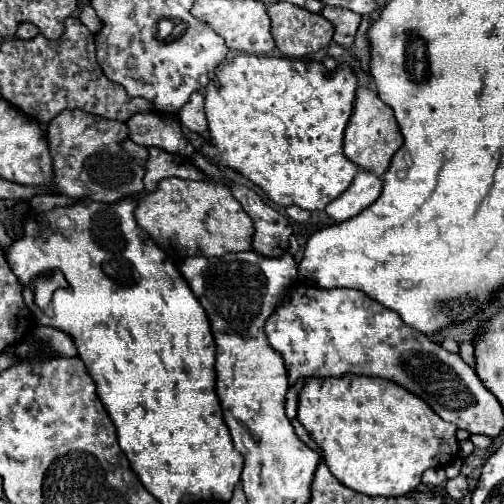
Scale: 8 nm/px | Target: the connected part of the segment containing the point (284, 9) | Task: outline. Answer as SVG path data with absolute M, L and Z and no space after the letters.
M274 2L274 4L268 6L268 16L272 20L272 36L274 36L274 42L276 42L278 50L282 52L282 56L302 58L302 56L308 56L312 52L318 52L318 50L326 48L332 42L334 26L326 18L322 18L322 14L308 12L308 10L300 8L300 6L294 6L294 4Z

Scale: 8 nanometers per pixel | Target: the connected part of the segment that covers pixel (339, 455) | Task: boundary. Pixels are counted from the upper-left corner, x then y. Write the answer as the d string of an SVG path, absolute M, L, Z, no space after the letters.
M354 374L344 378L308 378L298 398L298 420L322 450L322 462L332 476L344 486L368 496L396 498L410 494L418 488L424 470L446 466L460 452L456 440L458 428L454 424L444 422L418 396L384 378Z

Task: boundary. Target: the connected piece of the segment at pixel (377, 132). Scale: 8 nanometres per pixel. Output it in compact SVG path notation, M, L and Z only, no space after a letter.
M360 88L358 96L356 96L354 114L352 114L352 118L346 126L346 132L344 132L344 148L342 148L344 156L350 162L354 162L360 170L382 176L388 170L390 160L400 146L402 146L402 134L400 134L394 114L392 114L392 108L386 106L378 98L376 92L368 90L368 88Z

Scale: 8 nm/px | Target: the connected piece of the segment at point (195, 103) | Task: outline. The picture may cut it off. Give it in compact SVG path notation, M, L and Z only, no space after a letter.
M194 92L190 102L180 110L180 122L184 126L188 126L192 132L202 134L208 128L206 122L206 114L204 114L204 94L202 92Z

